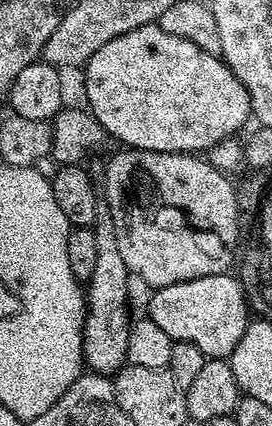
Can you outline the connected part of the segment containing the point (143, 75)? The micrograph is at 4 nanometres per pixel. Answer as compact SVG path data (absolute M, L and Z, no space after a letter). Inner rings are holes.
M160 24L137 27L117 36L91 56L83 72L88 109L97 117L106 135L110 139L118 138L125 148L168 154L208 152L224 138L234 137L236 130L243 129L245 121L251 118L248 90L232 68L218 55L203 52L203 48L171 36L171 32L163 32Z

